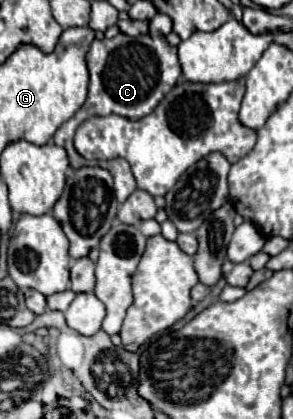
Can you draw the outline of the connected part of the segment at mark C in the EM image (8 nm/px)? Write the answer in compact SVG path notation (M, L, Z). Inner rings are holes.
M118 33L114 39L102 39L94 41L86 51L86 65L90 71L90 85L88 85L88 97L86 103L74 113L72 119L68 119L54 135L54 143L64 147L70 159L72 169L82 169L86 165L102 167L112 173L114 177L114 191L118 203L124 203L134 191L136 191L136 179L130 171L130 165L124 159L110 159L110 161L86 161L82 155L74 151L72 137L76 127L94 117L94 115L120 115L132 121L142 119L144 115L152 113L156 105L164 99L164 95L174 89L178 77L180 77L180 63L176 55L176 47L170 47L166 43L166 37L128 37Z

